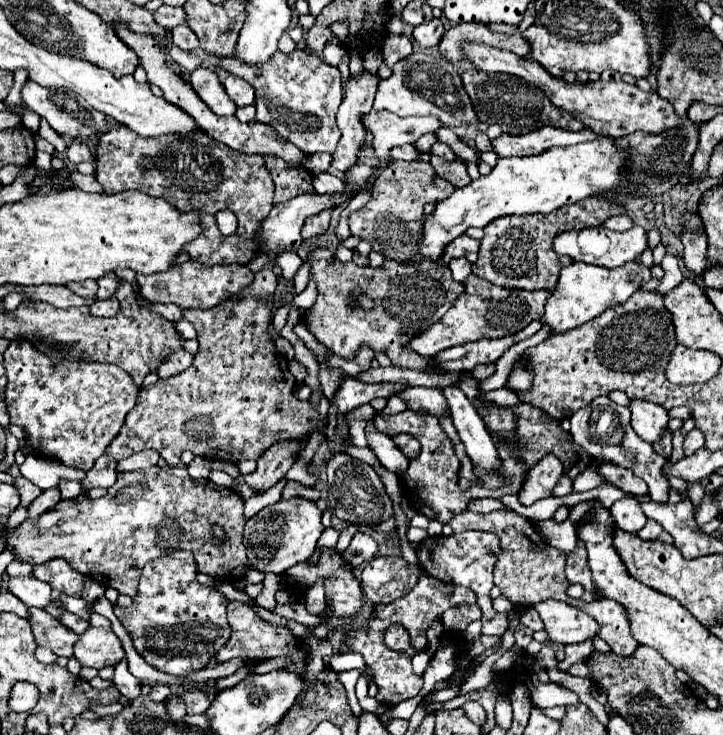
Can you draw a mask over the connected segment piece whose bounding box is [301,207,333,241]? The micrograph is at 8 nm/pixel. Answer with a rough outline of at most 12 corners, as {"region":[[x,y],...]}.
{"region":[[333,207],[305,221],[303,241],[325,233],[331,223]]}

